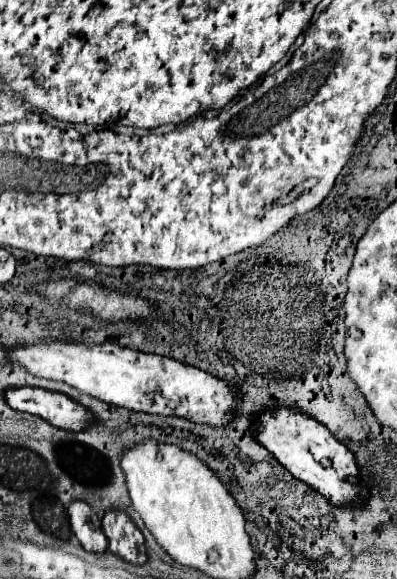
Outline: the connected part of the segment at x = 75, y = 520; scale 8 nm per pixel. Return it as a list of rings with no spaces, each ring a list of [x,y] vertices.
[[[80,499],[72,501],[72,505],[68,507],[68,517],[72,531],[76,533],[78,541],[86,551],[106,551],[108,539],[102,533],[98,515],[92,511],[92,507],[86,501]]]

